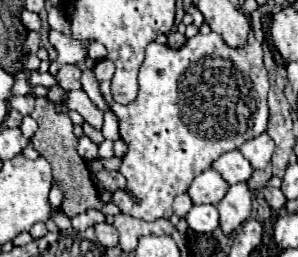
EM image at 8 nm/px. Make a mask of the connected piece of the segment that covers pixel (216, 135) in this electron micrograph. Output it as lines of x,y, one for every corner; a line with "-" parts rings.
198,32
194,38
186,40
186,44
180,50
172,50
162,44
148,44
146,46
146,58
138,72
138,98
130,104
118,104
114,102
110,94
110,80
114,76
114,62
104,58
96,62
94,66
96,78
100,82
100,92
104,100
108,102
110,110
120,120
120,138
128,144
128,152
122,158
120,172
126,178
126,190
116,190
112,194
112,202
120,206
120,210
128,216
152,222
158,218
170,218
172,216
172,200
178,194
188,192
192,180
210,168
212,160
216,160
220,154
238,150
246,140
260,136
266,130
268,122
268,74
262,64
262,46
256,42
256,38
250,38
248,46
232,50
224,44
222,36
216,32
202,34

